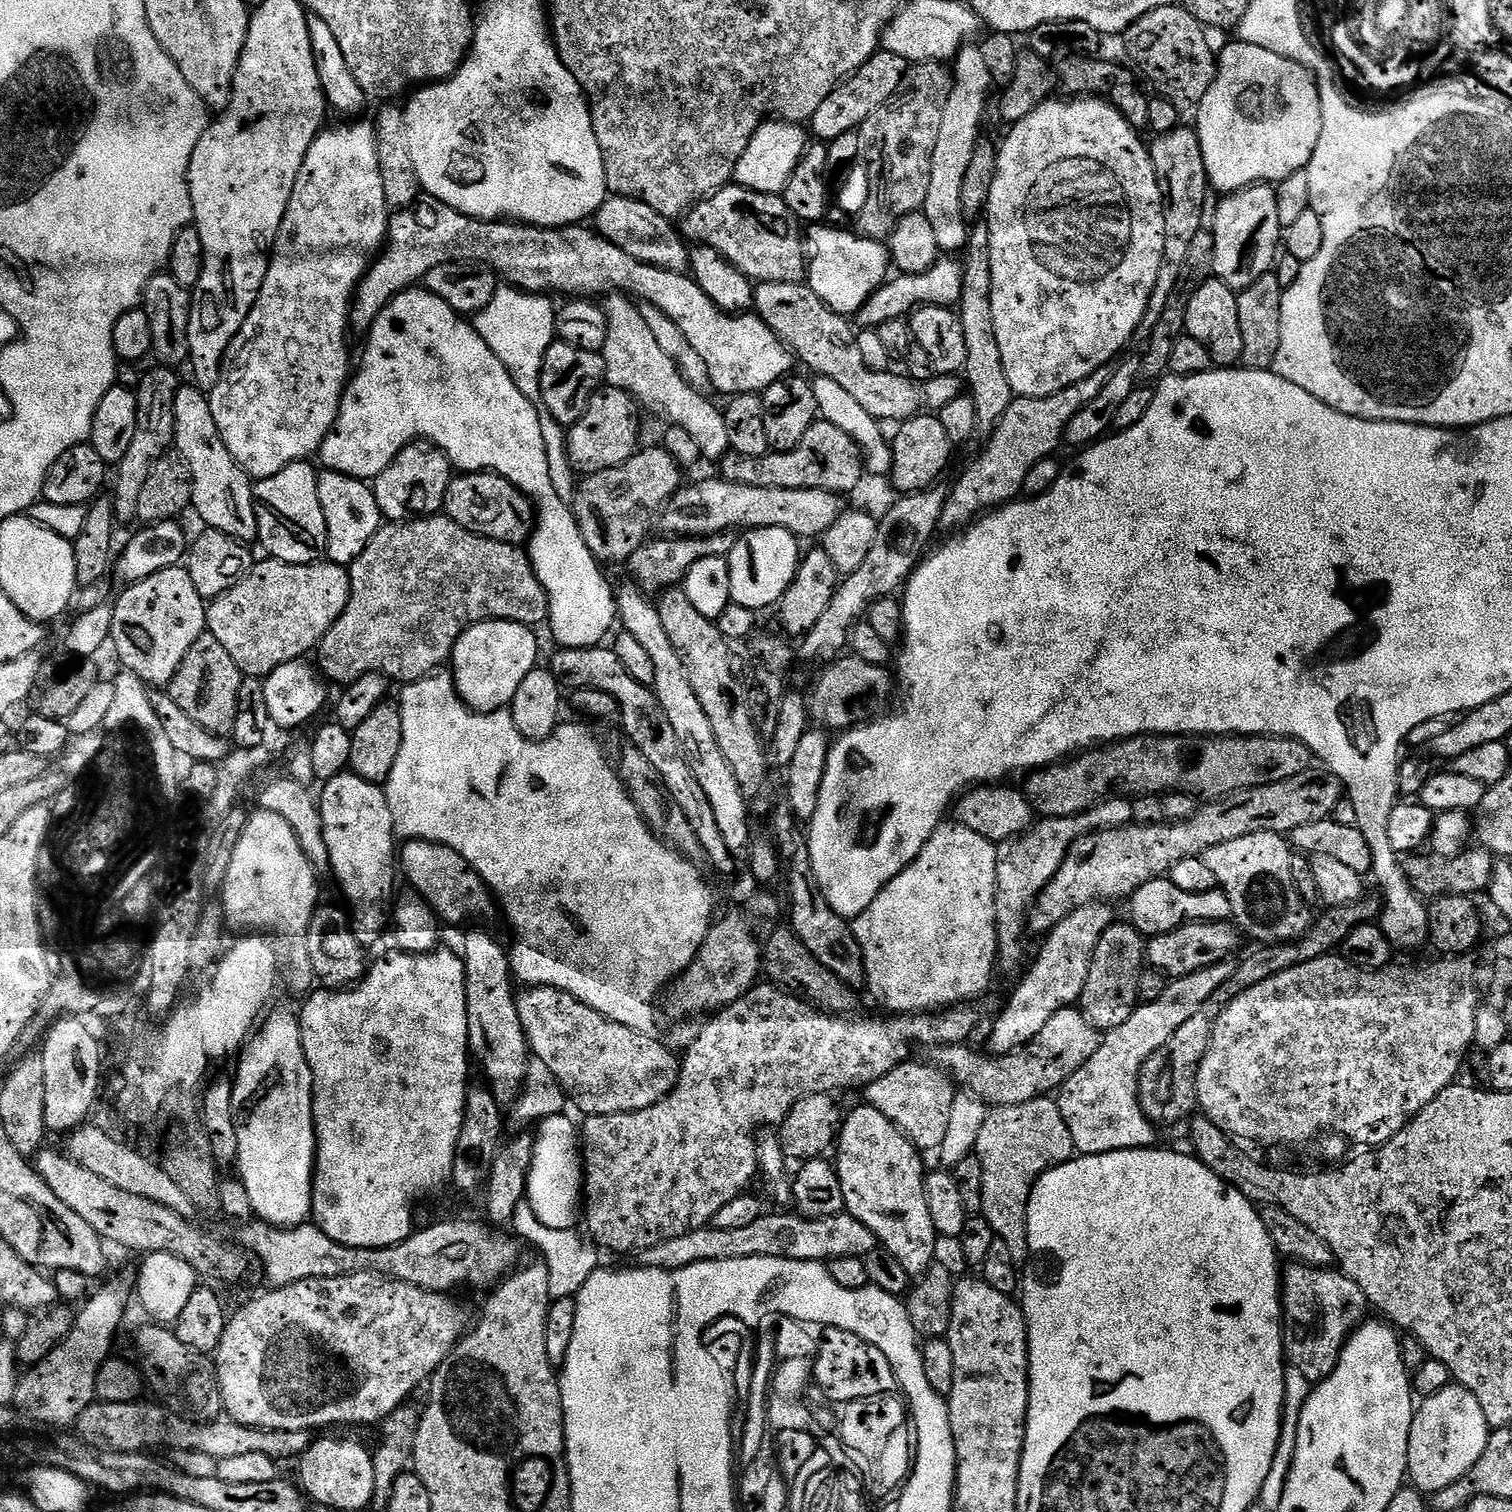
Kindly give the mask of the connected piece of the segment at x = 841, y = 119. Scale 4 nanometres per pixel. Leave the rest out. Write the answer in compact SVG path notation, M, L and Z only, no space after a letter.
M877 50L854 75L837 85L830 98L818 106L818 110L814 110L810 121L811 135L817 141L830 142L834 138L842 138L842 134L847 132L856 132L866 122L866 118L878 110L878 106L886 103L899 90L909 67L909 61L903 60L898 54Z

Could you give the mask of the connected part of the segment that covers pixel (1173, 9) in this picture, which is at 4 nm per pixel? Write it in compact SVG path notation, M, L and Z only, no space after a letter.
M1173 2L1170 6L1155 8L1150 10L1150 14L1138 18L1138 22L1131 24L1123 33L1122 40L1128 43L1128 56L1139 75L1152 83L1151 91L1157 97L1169 100L1184 114L1187 108L1195 110L1200 107L1202 98L1206 98L1206 90L1210 90L1216 77L1218 56L1214 48L1212 52L1207 34L1205 25L1198 23L1194 14Z

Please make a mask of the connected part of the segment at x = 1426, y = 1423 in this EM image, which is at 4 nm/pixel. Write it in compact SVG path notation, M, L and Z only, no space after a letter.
M1453 1382L1438 1394L1423 1397L1412 1417L1408 1435L1408 1476L1411 1483L1425 1494L1446 1490L1458 1482L1482 1458L1490 1435L1490 1425L1478 1398L1470 1390Z

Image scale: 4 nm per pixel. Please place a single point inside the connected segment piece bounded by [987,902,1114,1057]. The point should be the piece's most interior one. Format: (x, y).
(1058, 976)

